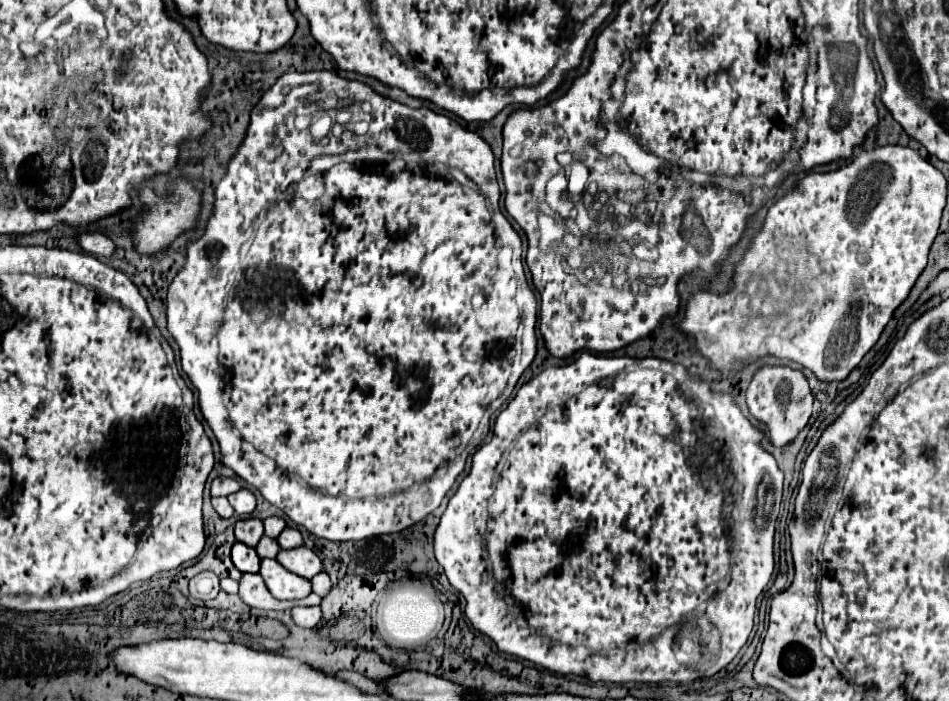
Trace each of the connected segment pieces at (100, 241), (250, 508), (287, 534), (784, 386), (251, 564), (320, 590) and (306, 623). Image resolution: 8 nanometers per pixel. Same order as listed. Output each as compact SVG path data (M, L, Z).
M80 232L76 236L76 242L84 252L94 256L110 256L114 252L112 240L100 232Z
M238 490L236 494L232 494L232 496L228 496L228 500L230 500L230 504L232 504L232 508L236 510L236 514L250 514L250 512L254 512L254 508L256 508L256 498L254 498L254 494L250 492L250 490Z
M286 528L286 530L278 536L278 544L280 544L284 550L298 548L298 546L302 546L302 534L300 534L296 528Z
M786 366L760 368L746 390L746 404L750 414L764 424L766 438L776 448L790 444L802 432L802 428L808 424L812 416L812 402L814 402L814 396L810 392L810 386L804 374L800 370L792 370Z
M236 542L232 546L232 562L240 572L256 574L258 568L260 568L260 558L258 558L256 550L246 546L246 544L242 544L242 542Z
M326 572L316 574L310 582L312 582L312 590L314 590L320 598L324 598L324 596L330 592L330 588L332 588L332 584L330 584L330 576L328 576Z
M318 606L312 608L292 608L292 620L300 628L314 628L322 618L322 612Z

